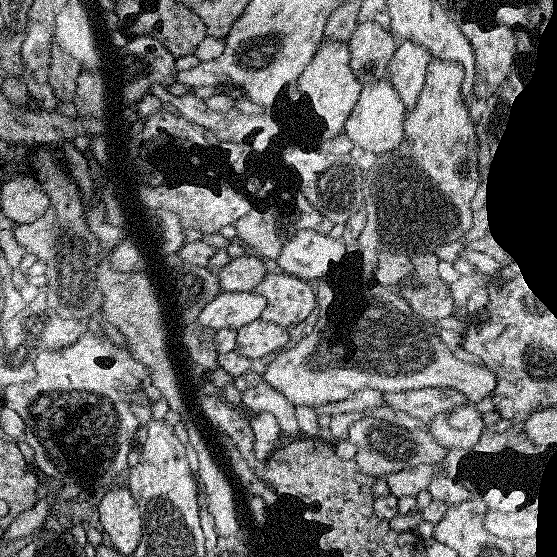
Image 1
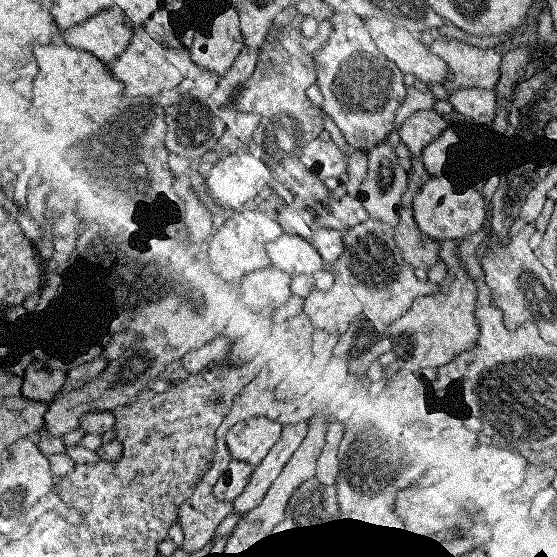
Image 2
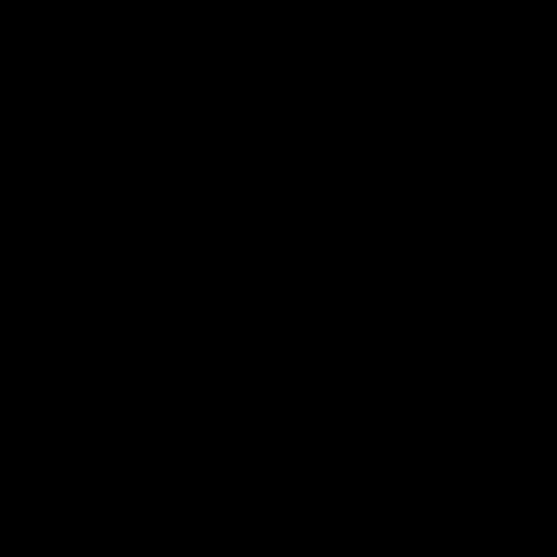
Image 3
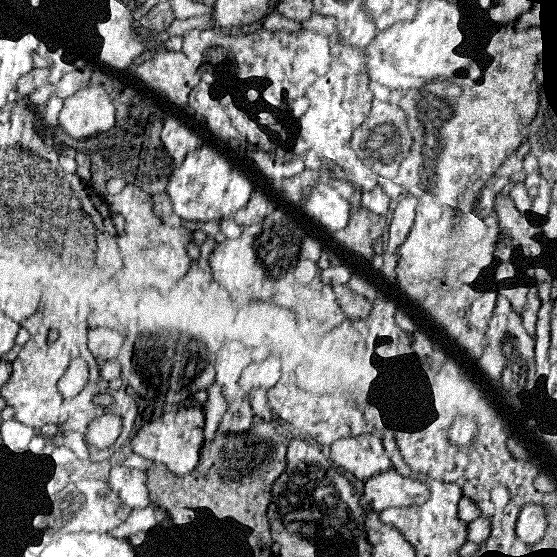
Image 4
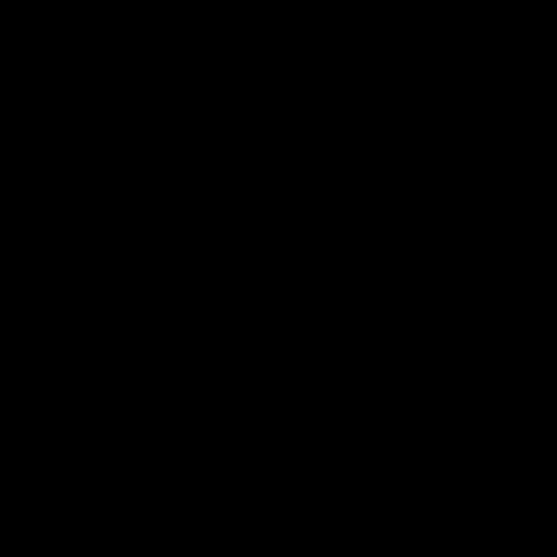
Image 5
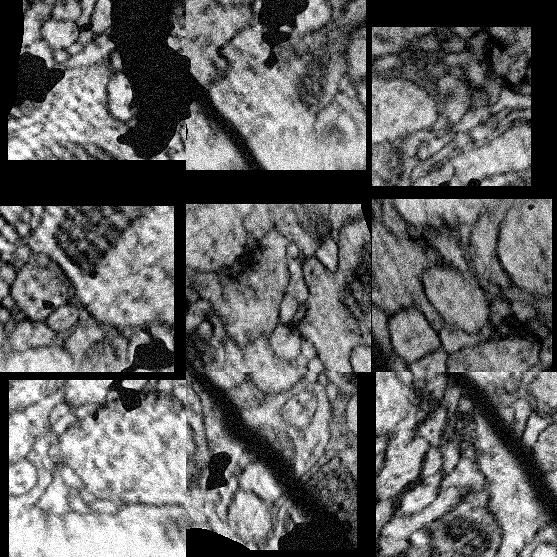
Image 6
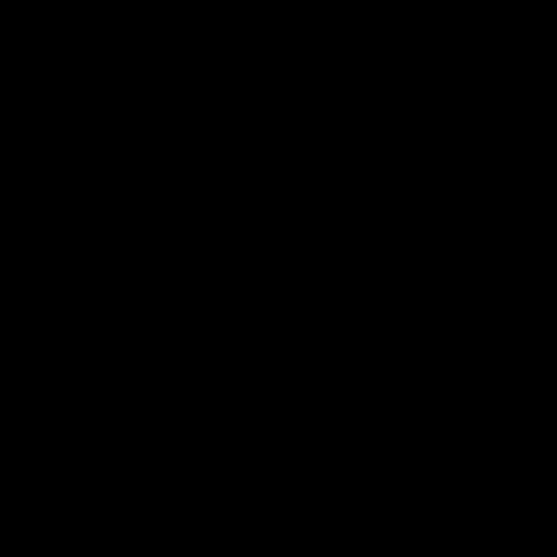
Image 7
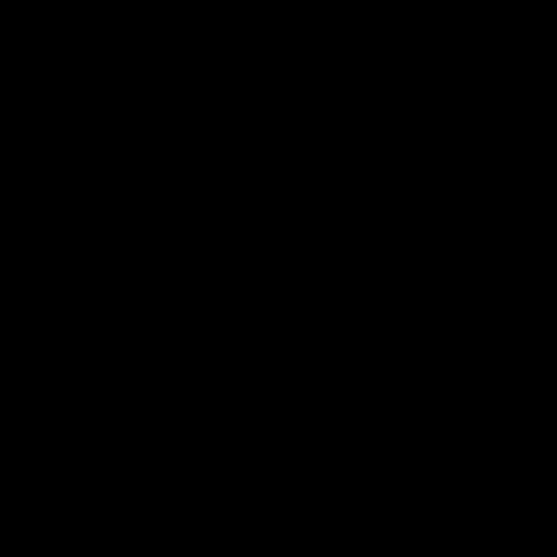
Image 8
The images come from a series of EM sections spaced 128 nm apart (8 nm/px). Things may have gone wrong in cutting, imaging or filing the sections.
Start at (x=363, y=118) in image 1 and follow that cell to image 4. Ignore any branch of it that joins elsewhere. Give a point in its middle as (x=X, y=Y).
(x=436, y=45)

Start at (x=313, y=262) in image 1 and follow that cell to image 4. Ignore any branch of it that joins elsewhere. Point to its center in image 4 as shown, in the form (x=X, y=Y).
(x=326, y=206)

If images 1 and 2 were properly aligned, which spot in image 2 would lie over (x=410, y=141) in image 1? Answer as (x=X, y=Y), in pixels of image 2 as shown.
(x=109, y=95)

